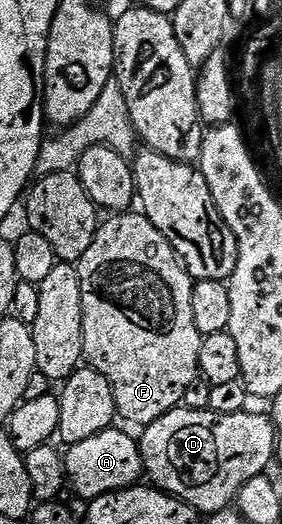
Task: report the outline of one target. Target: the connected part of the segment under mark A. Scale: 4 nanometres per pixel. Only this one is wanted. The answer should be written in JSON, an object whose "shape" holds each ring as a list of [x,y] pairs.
{"shape":[[[119,426],[106,428],[101,434],[93,434],[93,438],[85,438],[85,442],[70,445],[66,449],[63,466],[67,471],[70,491],[75,491],[83,502],[90,502],[110,492],[138,485],[144,475],[138,439],[122,432]]]}

